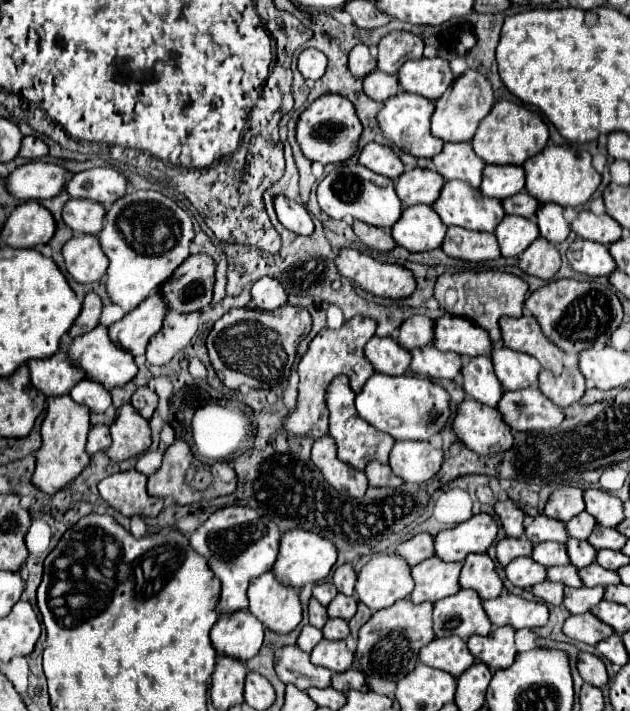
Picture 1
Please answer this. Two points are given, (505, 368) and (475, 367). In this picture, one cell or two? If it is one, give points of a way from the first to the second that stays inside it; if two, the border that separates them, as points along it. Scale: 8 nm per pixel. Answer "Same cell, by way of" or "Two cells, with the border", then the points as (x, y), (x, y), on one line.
Two cells, with the border (491, 355), (491, 359), (493, 362), (493, 371), (495, 371), (497, 379), (500, 381), (501, 387), (505, 391)

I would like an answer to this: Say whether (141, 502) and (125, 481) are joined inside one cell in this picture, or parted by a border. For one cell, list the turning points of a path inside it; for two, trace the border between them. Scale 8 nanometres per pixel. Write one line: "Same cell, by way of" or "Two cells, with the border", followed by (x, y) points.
Same cell, by way of (128, 497)

